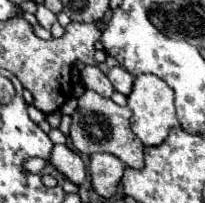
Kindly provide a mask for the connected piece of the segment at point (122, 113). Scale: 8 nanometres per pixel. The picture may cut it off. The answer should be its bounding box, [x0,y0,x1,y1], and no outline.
[70,89,144,169]

